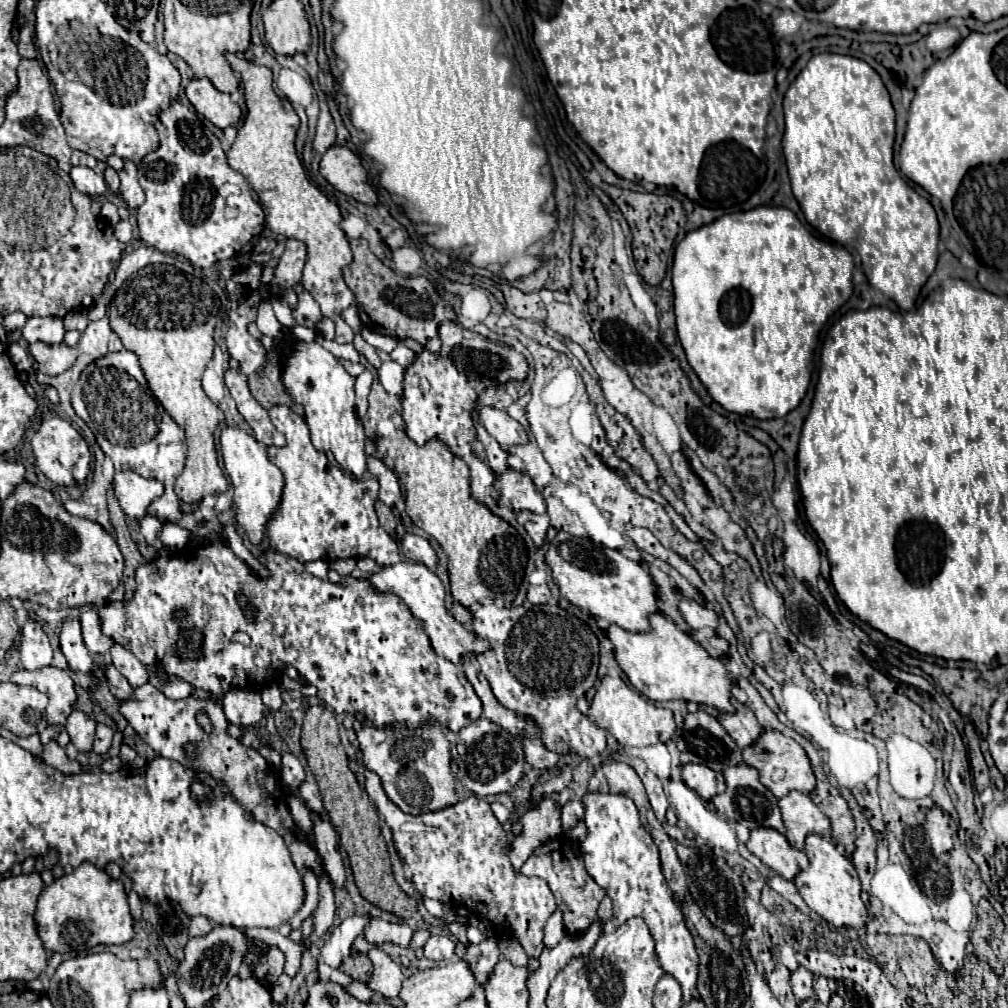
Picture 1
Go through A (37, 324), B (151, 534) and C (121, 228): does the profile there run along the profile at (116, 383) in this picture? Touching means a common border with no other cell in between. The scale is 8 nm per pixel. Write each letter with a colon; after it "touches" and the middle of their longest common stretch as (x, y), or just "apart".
A: apart
B: touches (156, 517)
C: apart

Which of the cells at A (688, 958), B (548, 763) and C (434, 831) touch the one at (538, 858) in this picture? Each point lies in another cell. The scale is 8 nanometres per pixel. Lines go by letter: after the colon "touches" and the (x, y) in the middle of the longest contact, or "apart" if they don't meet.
A: touches (593, 877)
B: apart
C: touches (545, 881)

